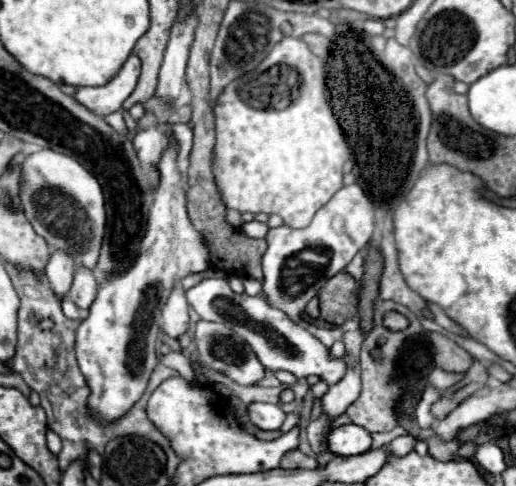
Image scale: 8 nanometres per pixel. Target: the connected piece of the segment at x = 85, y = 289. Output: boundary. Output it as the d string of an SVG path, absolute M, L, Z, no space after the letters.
M79 268L75 272L75 278L73 278L73 286L71 286L71 292L69 292L69 300L81 308L81 310L87 310L93 300L97 296L97 278L93 272L87 272L87 268Z

